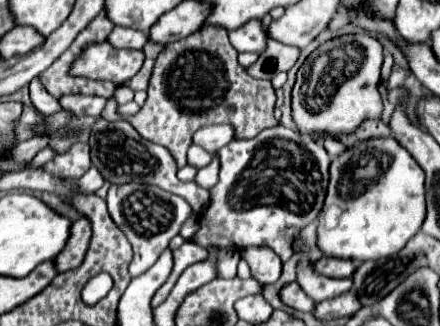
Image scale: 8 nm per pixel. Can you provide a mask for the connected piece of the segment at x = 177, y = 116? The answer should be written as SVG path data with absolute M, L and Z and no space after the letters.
M203 26L195 34L167 44L161 50L149 78L147 100L137 114L121 116L117 108L118 104L111 97L101 116L105 120L129 120L143 138L165 146L179 168L187 164L187 148L201 126L231 124L237 140L249 140L277 124L273 118L275 90L271 82L251 78L245 68L239 66L237 50L231 46L227 32L213 26Z

